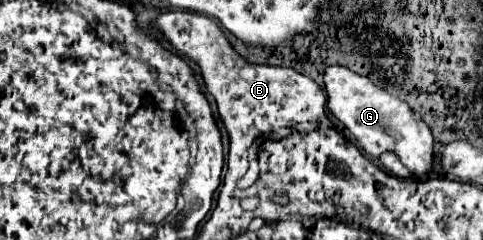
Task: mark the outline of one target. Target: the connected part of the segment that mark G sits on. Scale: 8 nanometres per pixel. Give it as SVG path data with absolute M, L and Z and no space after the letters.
M337 65L325 71L325 91L329 111L355 135L363 153L367 153L371 159L377 159L381 151L395 151L401 163L415 177L425 177L433 169L433 133L427 123L413 119L405 101L373 85L371 79L365 79L363 75Z

